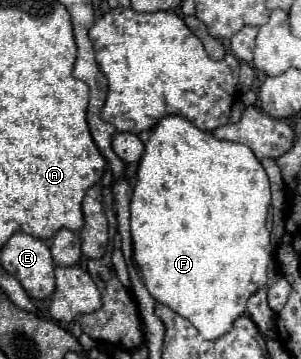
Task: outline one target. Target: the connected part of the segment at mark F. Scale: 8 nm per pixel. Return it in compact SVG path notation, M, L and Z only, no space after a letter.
M165 116L161 122L155 126L153 136L145 144L145 152L139 162L137 170L137 184L133 190L133 198L130 201L130 232L133 246L133 261L143 280L145 288L149 294L155 298L155 302L169 306L173 312L179 316L187 318L201 334L205 340L217 340L223 334L233 330L233 322L245 314L245 304L249 296L253 296L259 288L267 284L267 266L273 260L273 246L269 242L269 228L267 228L267 218L269 218L269 206L271 206L271 190L269 190L269 180L267 174L261 166L261 162L255 158L255 154L245 146L237 142L225 142L213 138L209 132L203 132L195 128L191 122L187 122L181 116Z

